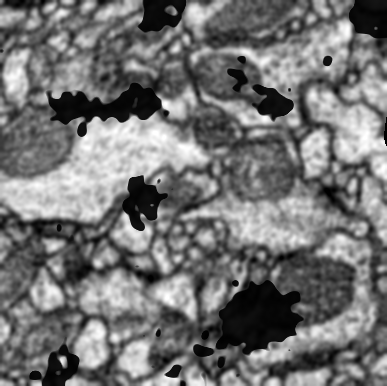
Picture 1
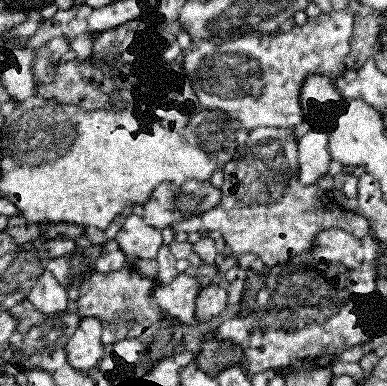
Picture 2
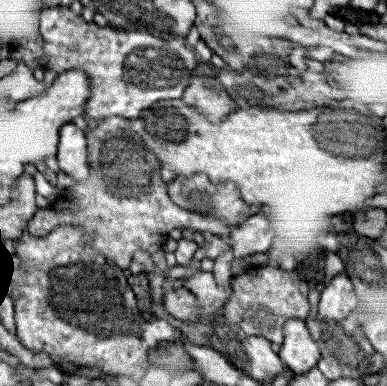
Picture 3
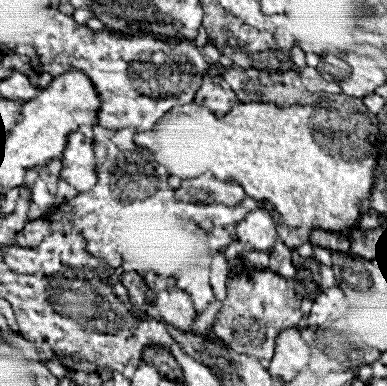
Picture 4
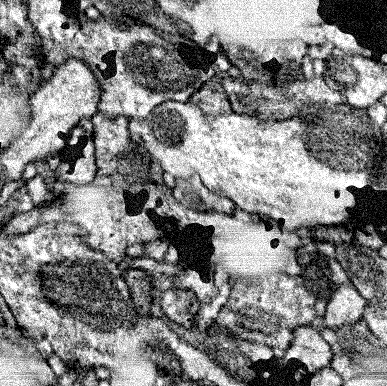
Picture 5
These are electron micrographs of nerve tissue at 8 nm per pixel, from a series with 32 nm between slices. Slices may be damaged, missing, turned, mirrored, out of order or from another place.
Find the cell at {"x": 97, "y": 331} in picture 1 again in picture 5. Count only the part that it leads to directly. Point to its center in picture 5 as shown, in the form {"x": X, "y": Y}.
{"x": 312, "y": 352}

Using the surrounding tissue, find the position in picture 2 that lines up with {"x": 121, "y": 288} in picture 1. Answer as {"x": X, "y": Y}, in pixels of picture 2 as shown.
{"x": 122, "y": 290}

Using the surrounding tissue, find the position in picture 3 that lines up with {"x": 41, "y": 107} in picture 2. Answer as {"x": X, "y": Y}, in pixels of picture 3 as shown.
{"x": 345, "y": 108}

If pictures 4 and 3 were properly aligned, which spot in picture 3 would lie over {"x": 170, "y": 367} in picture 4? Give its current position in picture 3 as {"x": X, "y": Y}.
{"x": 181, "y": 362}

